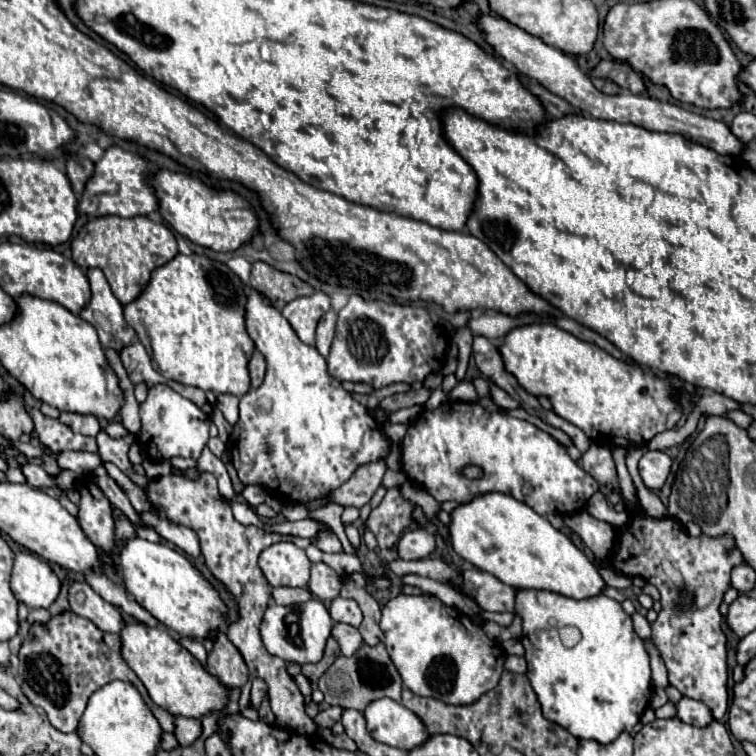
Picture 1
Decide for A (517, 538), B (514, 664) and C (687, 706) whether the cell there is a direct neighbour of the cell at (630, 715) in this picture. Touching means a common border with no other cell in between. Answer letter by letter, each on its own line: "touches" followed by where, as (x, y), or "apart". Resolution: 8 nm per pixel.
A: touches (558, 593)
B: touches (526, 664)
C: apart

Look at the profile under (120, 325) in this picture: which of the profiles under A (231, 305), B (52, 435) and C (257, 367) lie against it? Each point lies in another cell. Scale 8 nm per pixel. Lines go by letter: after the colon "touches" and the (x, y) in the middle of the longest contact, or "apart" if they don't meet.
A: touches (128, 323)
B: apart
C: apart

